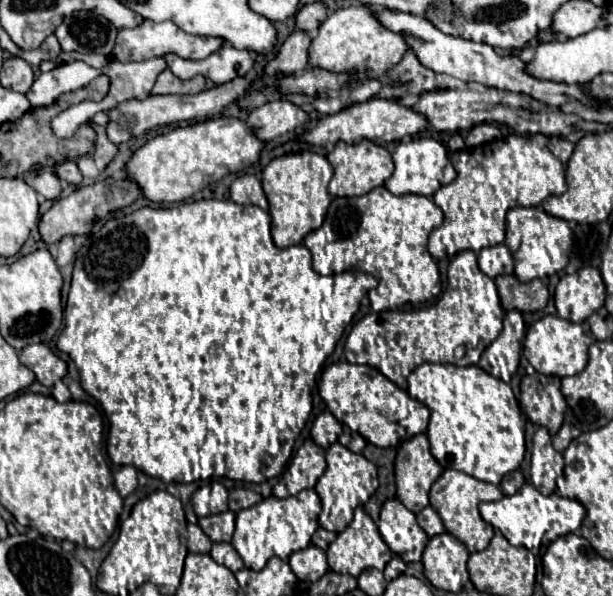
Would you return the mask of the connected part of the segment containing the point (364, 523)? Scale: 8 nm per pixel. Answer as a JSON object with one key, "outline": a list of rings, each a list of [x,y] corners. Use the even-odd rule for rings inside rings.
{"outline":[[[357,507],[355,509],[355,517],[353,521],[347,525],[345,531],[337,533],[337,539],[329,545],[327,549],[327,561],[329,561],[329,567],[331,571],[335,573],[349,573],[353,577],[357,577],[363,569],[369,569],[369,567],[375,567],[379,571],[383,571],[383,567],[387,565],[387,561],[391,559],[391,551],[389,547],[385,545],[377,525],[373,523],[373,519],[363,511],[363,507]]]}

